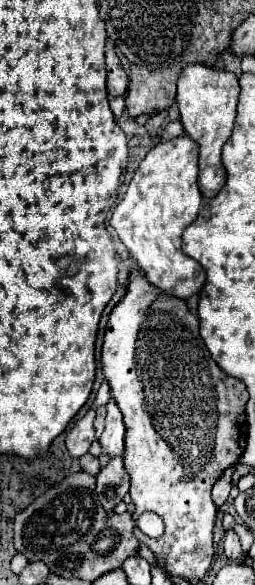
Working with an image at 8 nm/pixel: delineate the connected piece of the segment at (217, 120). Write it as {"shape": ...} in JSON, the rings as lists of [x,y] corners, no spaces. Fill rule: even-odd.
{"shape":[[[189,65],[177,81],[177,103],[185,135],[199,145],[199,169],[221,165],[221,147],[231,137],[235,123],[235,107],[239,99],[239,81],[229,71],[209,69],[205,65]]]}

